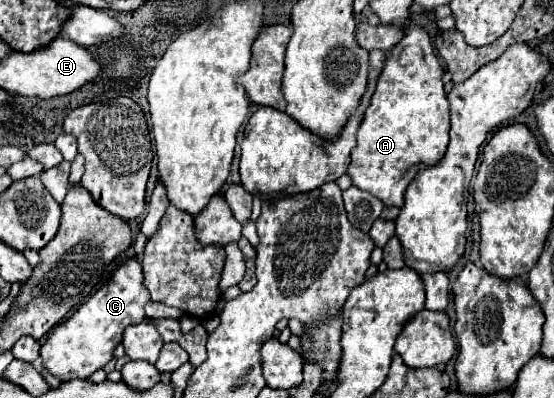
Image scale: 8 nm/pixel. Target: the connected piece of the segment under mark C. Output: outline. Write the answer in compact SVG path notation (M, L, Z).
M137 257L121 263L111 279L87 301L73 317L57 325L47 341L41 345L41 359L45 369L49 369L61 381L89 379L93 371L101 369L113 359L113 349L121 341L121 333L127 325L145 321L145 303L149 303L149 289L143 283L143 271Z

